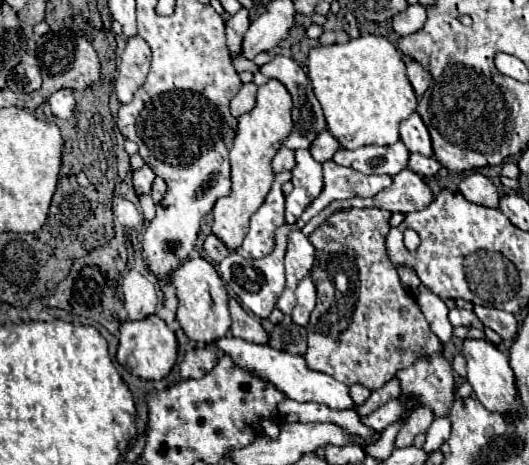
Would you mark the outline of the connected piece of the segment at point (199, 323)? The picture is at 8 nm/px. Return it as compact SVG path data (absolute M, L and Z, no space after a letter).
M190 258L182 262L182 266L174 272L174 286L178 296L178 308L176 308L176 322L184 330L184 334L200 344L212 344L220 338L224 338L230 330L230 312L228 312L228 292L218 276L216 268L204 260L204 258Z

